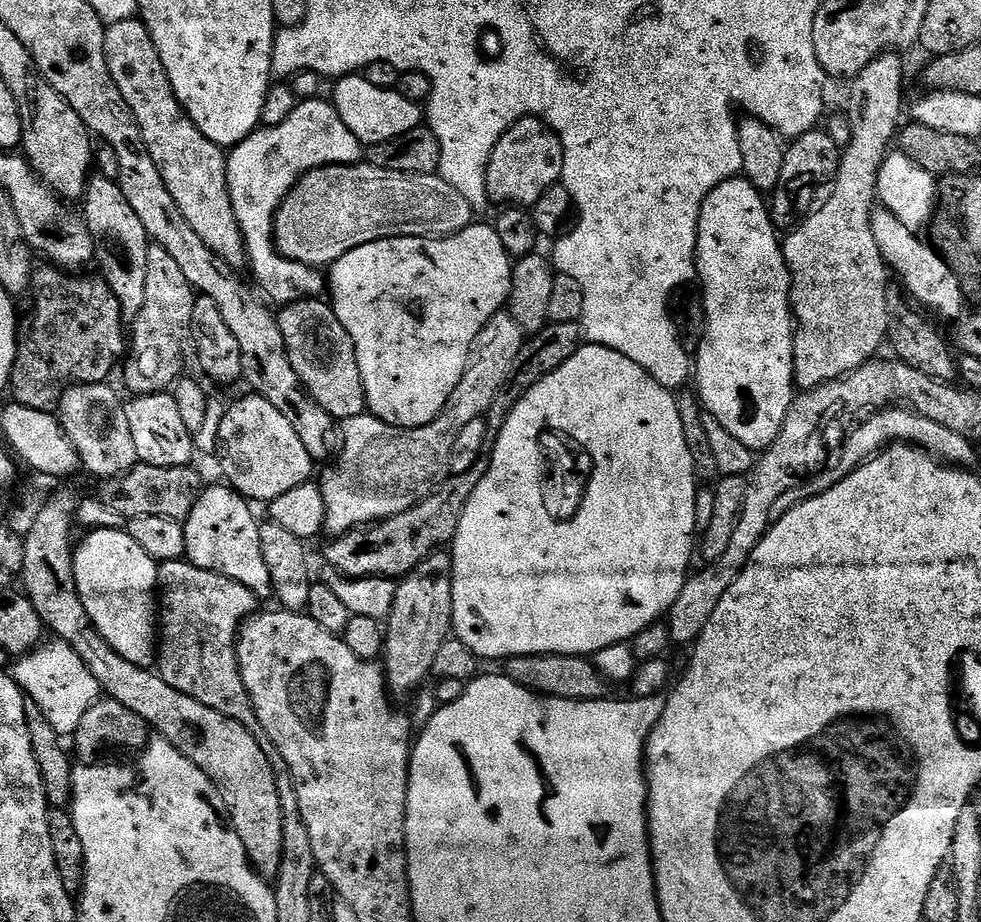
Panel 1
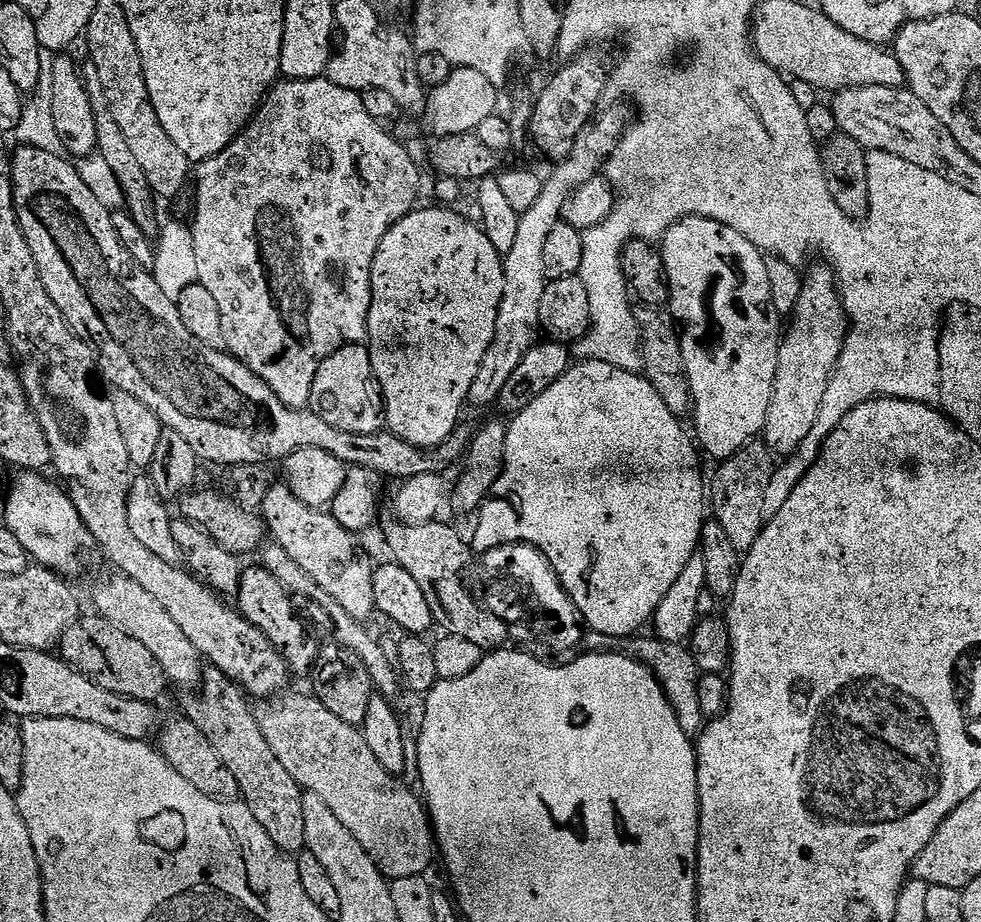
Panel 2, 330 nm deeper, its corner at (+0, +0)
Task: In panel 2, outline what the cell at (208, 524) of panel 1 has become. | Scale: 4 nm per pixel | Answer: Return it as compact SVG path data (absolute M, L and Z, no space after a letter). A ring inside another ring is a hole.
M262 566L255 567L245 567L241 574L238 594L234 597L239 612L251 624L258 626L258 630L262 630L266 638L270 638L270 642L278 650L278 654L282 654L282 658L293 673L311 673L316 663L318 644L308 640L308 632L304 629L303 622L296 617L296 608L292 605L294 600L288 589L284 588L278 578L274 578L274 574L270 574L270 570Z

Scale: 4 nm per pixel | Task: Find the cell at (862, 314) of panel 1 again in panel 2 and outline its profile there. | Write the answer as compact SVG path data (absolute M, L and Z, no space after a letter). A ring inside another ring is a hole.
M809 267L809 272L803 273L804 285L798 294L798 306L790 317L792 325L789 328L787 325L783 333L778 354L772 405L766 414L762 440L780 458L791 456L802 438L814 430L818 406L822 406L822 398L830 386L830 378L844 349L844 340L848 337L848 314L844 310L836 274L827 267L819 267Z

